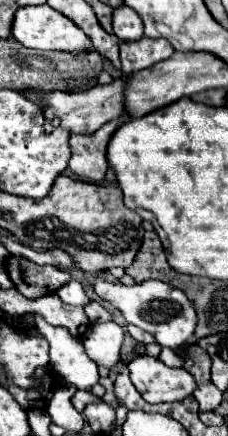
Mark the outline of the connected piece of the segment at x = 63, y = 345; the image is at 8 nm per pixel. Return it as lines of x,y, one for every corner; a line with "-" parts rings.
37,316
37,328
49,342
49,368
55,380
73,384
79,390
91,390
99,382
97,364
85,354
79,338
73,337
67,328
55,328

